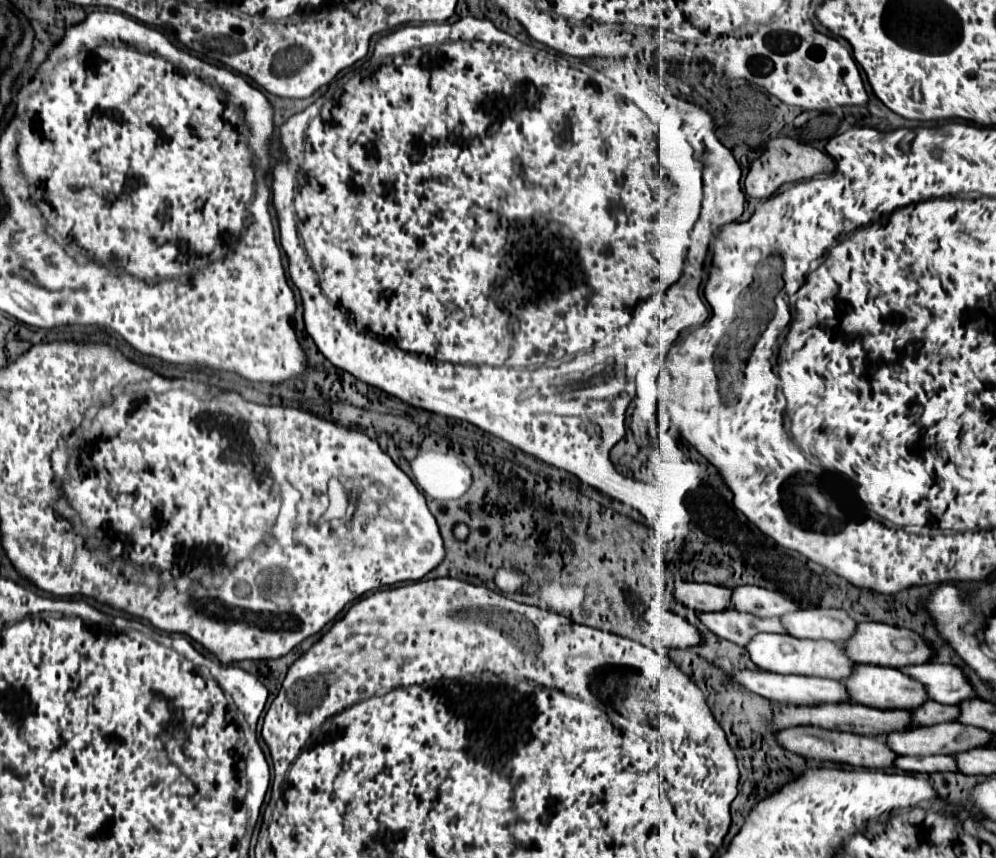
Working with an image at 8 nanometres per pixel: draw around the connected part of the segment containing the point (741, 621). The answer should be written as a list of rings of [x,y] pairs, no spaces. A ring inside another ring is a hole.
[[[737,610],[699,612],[699,620],[719,638],[735,642],[743,648],[759,632],[775,632],[775,634],[787,632],[781,618],[755,618],[755,614],[737,612]]]

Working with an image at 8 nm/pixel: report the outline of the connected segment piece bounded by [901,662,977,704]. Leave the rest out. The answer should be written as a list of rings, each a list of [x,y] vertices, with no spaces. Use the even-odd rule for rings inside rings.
[[[919,664],[919,666],[905,666],[903,674],[917,678],[925,684],[929,698],[941,704],[959,704],[963,700],[977,698],[977,692],[965,678],[963,670],[953,664]]]

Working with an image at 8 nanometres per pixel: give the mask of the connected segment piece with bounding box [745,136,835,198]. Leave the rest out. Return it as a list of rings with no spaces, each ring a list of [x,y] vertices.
[[[773,138],[767,142],[767,150],[751,164],[749,174],[745,178],[745,192],[751,198],[769,198],[775,190],[779,190],[783,184],[813,178],[821,172],[831,174],[835,170],[835,162],[829,154],[819,152],[817,148],[809,144],[801,144],[793,138]]]

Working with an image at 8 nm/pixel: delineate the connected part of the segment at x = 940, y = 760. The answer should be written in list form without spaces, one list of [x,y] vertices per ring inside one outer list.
[[[899,756],[895,766],[905,772],[957,772],[953,756]]]

